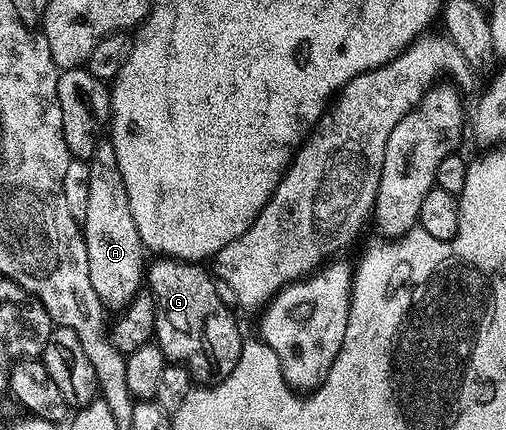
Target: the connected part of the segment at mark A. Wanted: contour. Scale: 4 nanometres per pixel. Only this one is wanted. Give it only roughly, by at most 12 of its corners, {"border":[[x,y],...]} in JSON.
{"border":[[113,143],[89,164],[82,216],[89,277],[121,309],[146,250]]}

